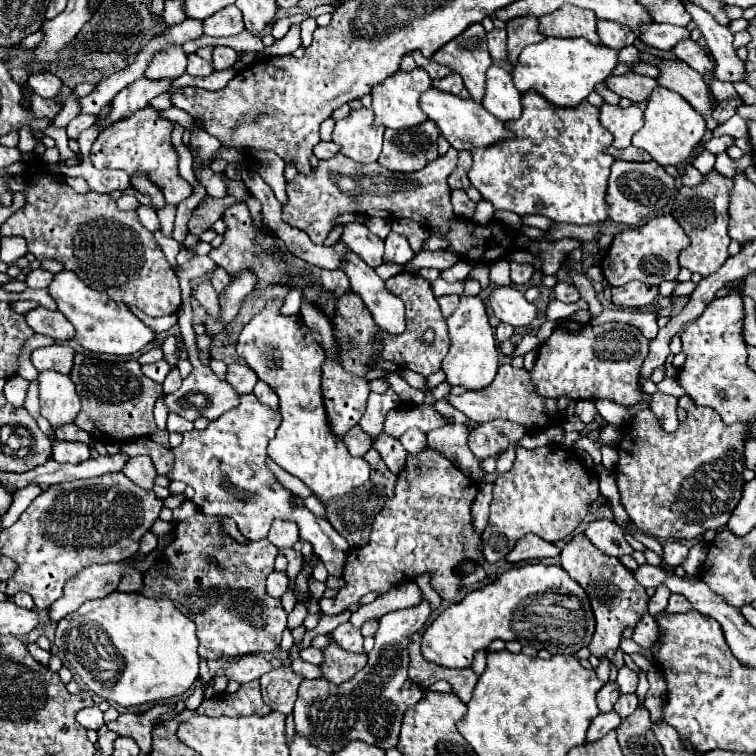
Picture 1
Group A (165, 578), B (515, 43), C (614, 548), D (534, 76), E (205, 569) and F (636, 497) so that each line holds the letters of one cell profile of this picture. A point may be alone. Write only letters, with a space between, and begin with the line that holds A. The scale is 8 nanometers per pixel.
A E
B
C
D
F

